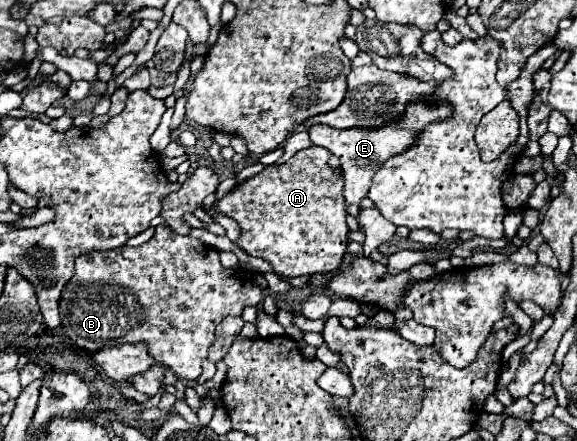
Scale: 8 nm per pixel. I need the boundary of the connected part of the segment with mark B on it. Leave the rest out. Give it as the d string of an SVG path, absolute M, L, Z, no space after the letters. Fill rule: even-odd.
M157 226L153 238L137 248L121 246L79 256L75 260L75 274L61 294L59 314L65 334L81 350L99 352L103 346L147 342L155 362L169 366L183 380L197 380L201 362L215 340L217 324L229 314L241 316L245 306L257 306L261 298L263 288L255 284L251 272L245 272L241 266L223 268L215 248L205 246L197 238L179 236L167 226Z

